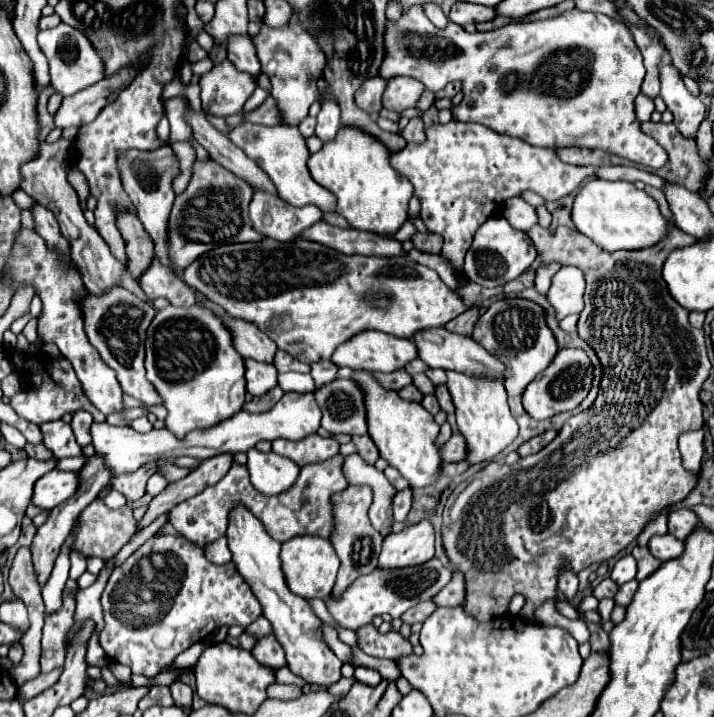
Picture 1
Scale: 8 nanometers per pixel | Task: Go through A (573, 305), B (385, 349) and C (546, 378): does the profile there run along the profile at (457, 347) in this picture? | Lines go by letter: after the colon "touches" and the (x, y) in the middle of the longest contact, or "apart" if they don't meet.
A: apart
B: touches (415, 347)
C: apart

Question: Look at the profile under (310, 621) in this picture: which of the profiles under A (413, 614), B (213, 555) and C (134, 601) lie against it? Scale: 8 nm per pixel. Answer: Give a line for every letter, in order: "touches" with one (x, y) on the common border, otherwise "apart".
A: apart
B: touches (228, 547)
C: touches (248, 586)

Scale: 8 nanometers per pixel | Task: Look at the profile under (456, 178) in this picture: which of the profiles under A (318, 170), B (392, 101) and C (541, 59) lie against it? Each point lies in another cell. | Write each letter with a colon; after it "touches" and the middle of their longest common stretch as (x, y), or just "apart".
A: touches (401, 173)
B: apart
C: touches (506, 134)

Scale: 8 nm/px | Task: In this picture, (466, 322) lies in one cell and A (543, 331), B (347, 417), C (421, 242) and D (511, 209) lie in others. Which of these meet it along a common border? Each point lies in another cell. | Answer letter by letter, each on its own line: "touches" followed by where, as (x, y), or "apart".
A: touches (475, 322)
B: apart
C: apart
D: apart

